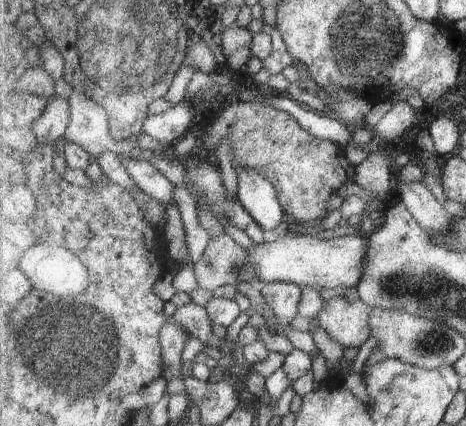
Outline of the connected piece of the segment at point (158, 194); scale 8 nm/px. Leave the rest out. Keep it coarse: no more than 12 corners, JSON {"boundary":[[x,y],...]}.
{"boundary":[[121,157],[131,180],[165,205],[175,185],[149,160]]}

